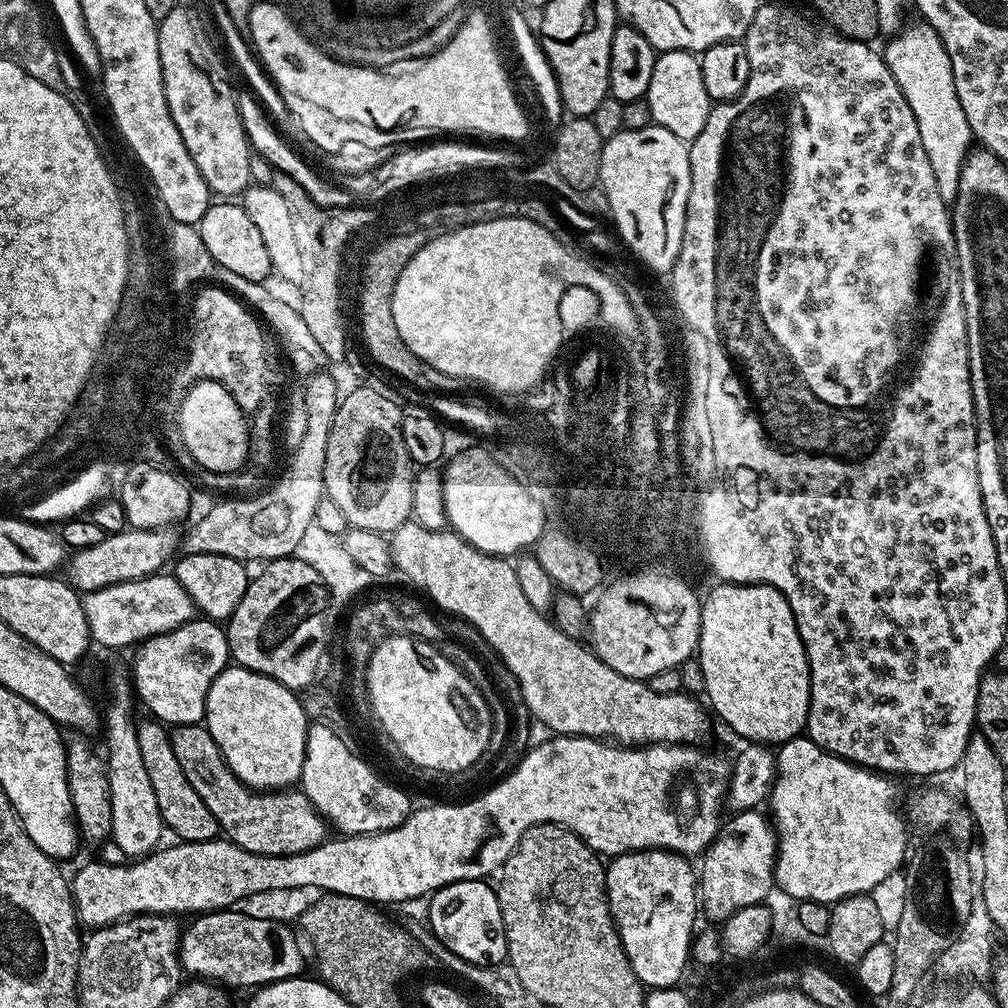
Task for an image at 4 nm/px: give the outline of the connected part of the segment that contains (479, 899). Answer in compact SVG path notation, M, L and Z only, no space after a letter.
M487 879L463 880L433 892L428 904L427 927L458 958L471 964L502 964L508 958L508 943L502 910L495 887Z

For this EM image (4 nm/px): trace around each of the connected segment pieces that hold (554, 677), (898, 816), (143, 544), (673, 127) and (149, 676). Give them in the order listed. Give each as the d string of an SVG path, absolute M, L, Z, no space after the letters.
M415 519L407 520L390 534L392 563L412 584L417 584L434 603L464 620L469 620L480 631L480 636L500 655L508 667L507 675L522 690L533 721L545 724L549 733L561 736L594 736L607 738L621 746L647 746L649 744L695 745L708 732L710 712L695 695L683 691L660 694L643 680L618 674L606 662L596 657L591 647L580 640L562 634L547 615L544 616L528 601L520 576L503 556L492 556L466 542L454 530L426 530Z
M801 734L796 736L792 740L787 740L786 743L779 745L778 751L776 752L776 781L772 783L772 795L770 797L770 805L772 804L772 812L770 811L770 820L776 829L776 870L774 873L774 884L777 889L781 888L788 896L793 896L793 901L799 902L801 900L813 900L819 904L833 905L838 900L844 900L848 896L858 896L861 894L871 893L873 890L871 888L876 888L879 884L884 884L888 880L888 876L892 876L896 871L901 868L905 863L904 851L908 848L908 828L909 825L906 823L905 813L902 811L902 804L900 808L900 792L896 789L897 781L895 779L889 778L887 775L881 774L879 772L874 772L870 768L863 768L857 764L851 764L849 760L843 760L837 756L830 755L826 750L822 750L816 743L807 736L807 734Z
M172 526L167 528L128 528L123 532L105 535L104 540L96 546L73 551L67 557L66 569L68 568L68 573L66 573L66 579L77 592L83 594L85 592L96 592L99 588L114 586L127 580L141 580L147 576L157 575L163 569L160 567L168 559L171 561L177 555L181 533L179 531L175 532L176 530Z
M661 52L657 55L646 99L652 124L670 130L670 134L685 142L694 141L698 134L702 134L702 126L706 126L713 105L702 82L699 59L691 52Z
M193 618L174 630L163 632L143 641L135 649L135 652L136 661L133 662L132 668L130 667L130 677L139 703L141 700L152 711L149 713L165 725L199 725L205 719L204 711L208 701L208 691L214 682L214 678L218 678L218 674L223 672L230 664L228 637L225 629L215 620Z

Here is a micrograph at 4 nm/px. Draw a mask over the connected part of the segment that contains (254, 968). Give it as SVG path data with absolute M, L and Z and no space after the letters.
M240 910L197 915L193 919L196 921L181 931L178 964L192 975L189 977L252 990L257 986L288 980L305 971L306 948L294 928L292 933L291 926L280 920L267 920L264 916L251 916L248 912L236 911Z

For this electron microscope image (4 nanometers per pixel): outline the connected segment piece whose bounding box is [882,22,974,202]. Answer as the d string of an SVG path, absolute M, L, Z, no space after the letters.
M917 22L901 27L882 55L894 82L902 90L910 110L914 110L914 122L918 122L918 134L922 134L922 150L930 158L930 170L934 170L934 182L938 182L938 194L946 202L955 201L958 194L958 178L962 174L964 160L974 144L970 122L962 114L962 102L958 102L958 90L954 90L954 70L950 66L950 54L929 24Z

